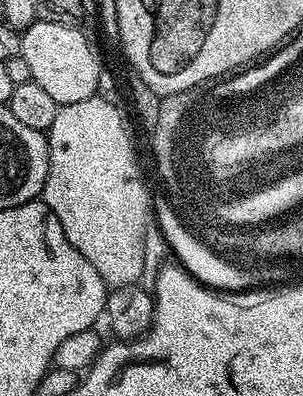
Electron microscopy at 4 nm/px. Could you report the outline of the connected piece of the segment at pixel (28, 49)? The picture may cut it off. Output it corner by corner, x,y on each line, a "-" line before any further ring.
38,21
20,32
20,56
31,69
32,82
43,85
47,91
69,91
69,95
57,95
55,101
59,105
83,101
98,94
97,82
101,79
101,63
93,52
92,42
88,38
77,39
77,35
73,35
76,27
69,31
61,31
61,28
63,25

